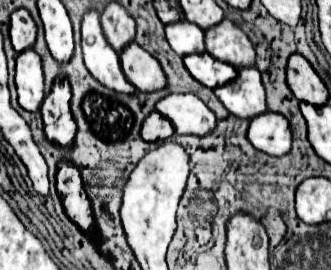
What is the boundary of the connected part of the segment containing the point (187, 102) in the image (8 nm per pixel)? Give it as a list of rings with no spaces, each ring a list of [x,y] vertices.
[[[193,93],[167,95],[157,101],[155,111],[171,121],[177,135],[203,137],[215,127],[213,111]]]

